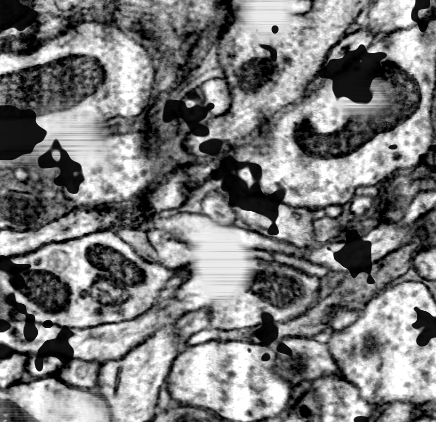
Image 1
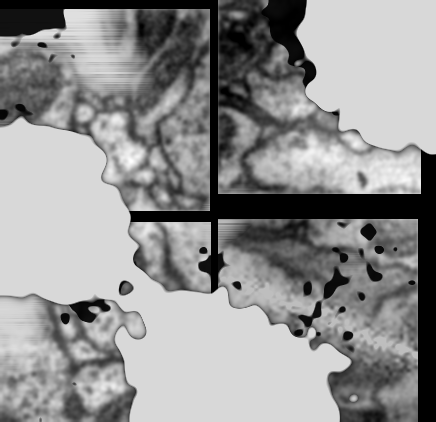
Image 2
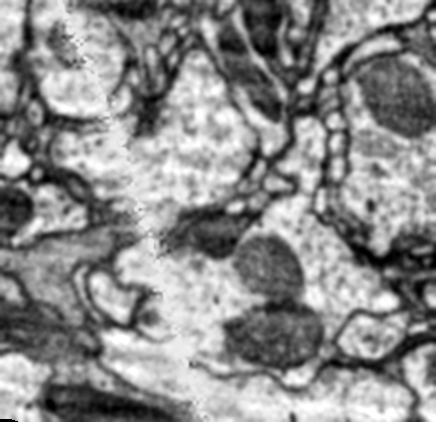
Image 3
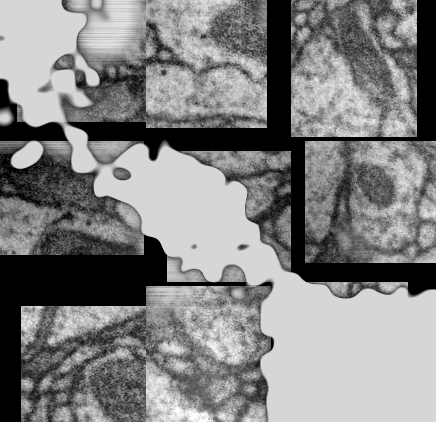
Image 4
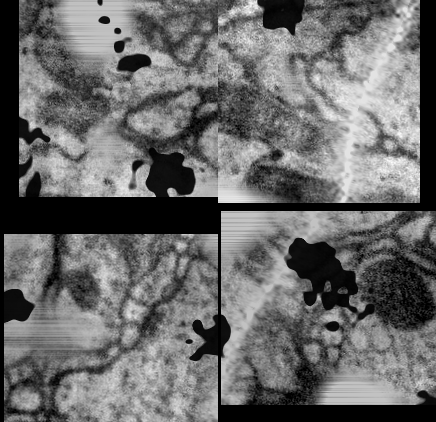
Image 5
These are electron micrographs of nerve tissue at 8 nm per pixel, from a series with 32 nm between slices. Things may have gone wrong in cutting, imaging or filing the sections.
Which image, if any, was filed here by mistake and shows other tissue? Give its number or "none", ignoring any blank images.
1

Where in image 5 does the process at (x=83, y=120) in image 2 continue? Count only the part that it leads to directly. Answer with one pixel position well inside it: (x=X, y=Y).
(x=332, y=316)

